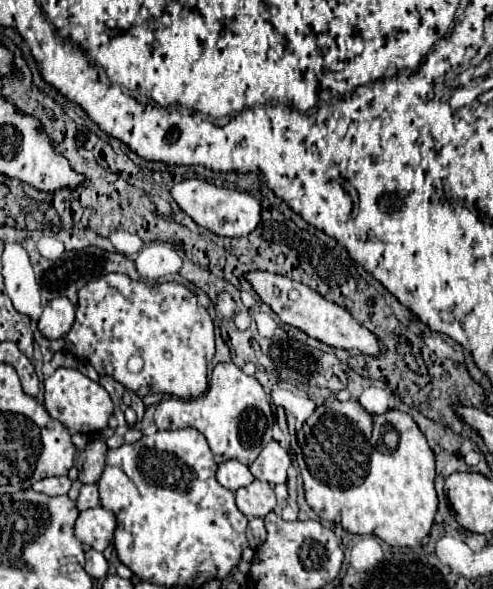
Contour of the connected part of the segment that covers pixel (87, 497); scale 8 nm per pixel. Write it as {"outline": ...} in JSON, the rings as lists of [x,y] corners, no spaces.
{"outline":[[[82,485],[80,489],[80,497],[76,501],[78,509],[90,509],[90,507],[98,507],[100,505],[100,497],[98,497],[98,487],[96,485]]]}

